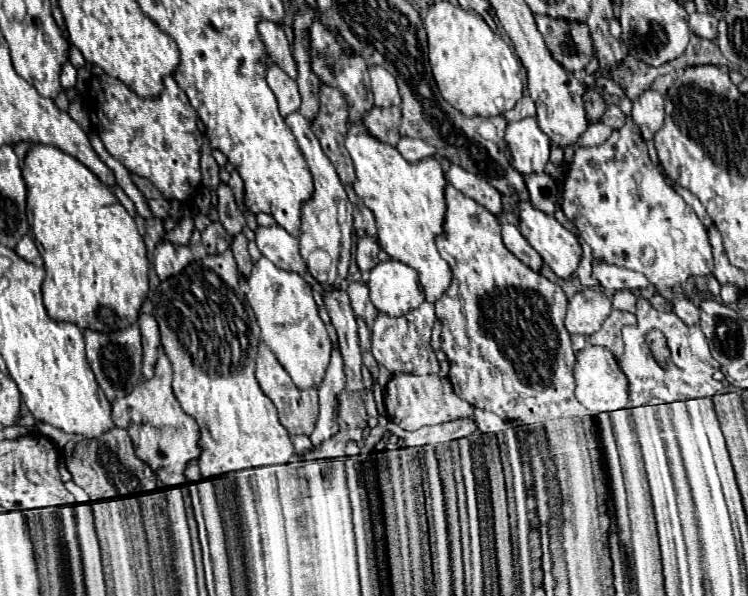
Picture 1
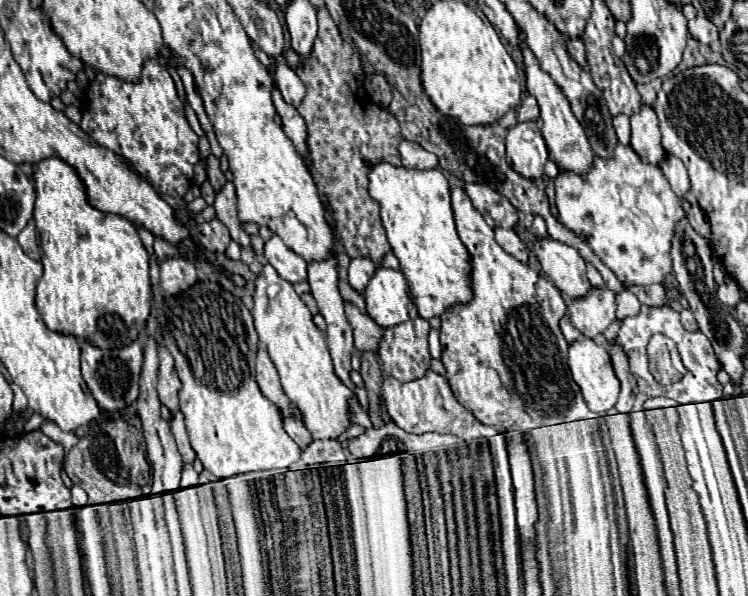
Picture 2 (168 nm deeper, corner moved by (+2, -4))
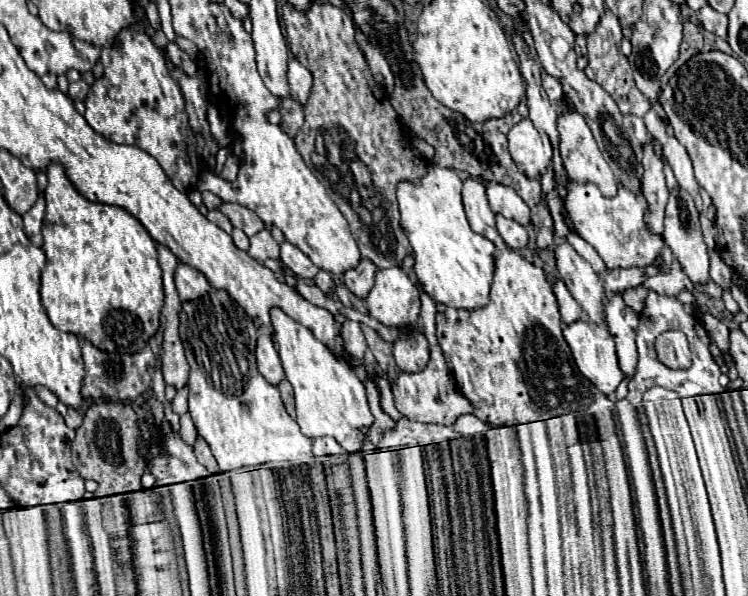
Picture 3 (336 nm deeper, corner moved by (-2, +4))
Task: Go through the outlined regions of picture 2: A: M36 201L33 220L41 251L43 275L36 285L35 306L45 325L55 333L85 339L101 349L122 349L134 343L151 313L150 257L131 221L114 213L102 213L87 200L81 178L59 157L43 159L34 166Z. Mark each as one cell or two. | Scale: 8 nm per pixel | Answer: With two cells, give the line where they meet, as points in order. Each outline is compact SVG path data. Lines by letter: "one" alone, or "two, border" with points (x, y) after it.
A: one

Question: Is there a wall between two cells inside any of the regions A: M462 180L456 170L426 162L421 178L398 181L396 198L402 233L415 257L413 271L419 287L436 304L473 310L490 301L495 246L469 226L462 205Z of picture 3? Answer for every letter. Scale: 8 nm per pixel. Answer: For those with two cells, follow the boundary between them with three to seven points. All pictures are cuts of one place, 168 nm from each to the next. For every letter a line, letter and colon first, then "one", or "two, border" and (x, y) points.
A: one

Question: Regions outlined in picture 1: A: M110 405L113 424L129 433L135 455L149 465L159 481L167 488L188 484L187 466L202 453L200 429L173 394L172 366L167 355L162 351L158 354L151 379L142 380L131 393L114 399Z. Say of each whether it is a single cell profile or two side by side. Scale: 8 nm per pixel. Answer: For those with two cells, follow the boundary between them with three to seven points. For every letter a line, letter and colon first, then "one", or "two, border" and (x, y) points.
A: one

